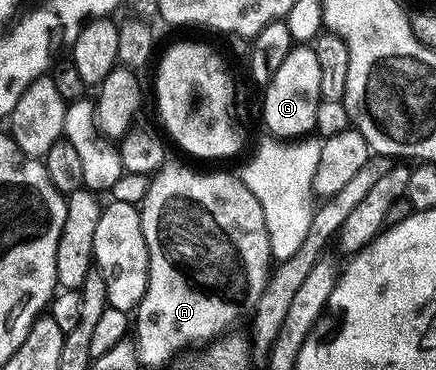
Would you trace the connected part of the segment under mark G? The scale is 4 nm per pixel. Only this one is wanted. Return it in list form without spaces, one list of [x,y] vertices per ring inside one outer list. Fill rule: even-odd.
[[[292,46],[289,57],[273,73],[271,82],[266,84],[263,95],[263,123],[271,130],[272,136],[283,141],[294,141],[307,137],[315,131],[317,109],[323,99],[321,93],[321,64],[317,61],[314,46]]]

